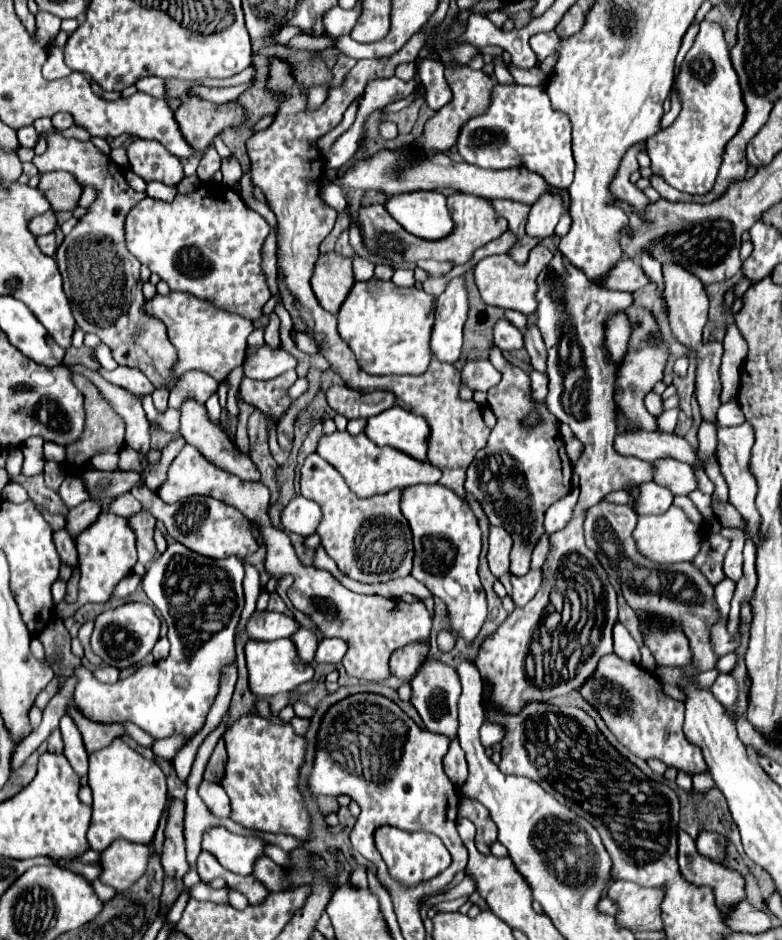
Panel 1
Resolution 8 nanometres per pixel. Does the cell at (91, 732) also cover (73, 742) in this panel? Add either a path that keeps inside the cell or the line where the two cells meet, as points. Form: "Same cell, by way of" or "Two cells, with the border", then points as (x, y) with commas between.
Two cells, with the border (66, 712), (75, 720), (76, 726), (80, 729), (89, 755)

